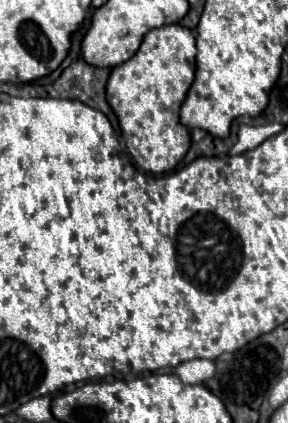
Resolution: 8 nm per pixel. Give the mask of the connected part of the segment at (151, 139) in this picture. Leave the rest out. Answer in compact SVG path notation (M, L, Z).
M164 25L150 29L140 49L122 65L114 67L106 101L118 115L120 137L138 167L160 175L172 171L190 147L190 131L180 123L180 105L194 81L196 39L188 27Z

